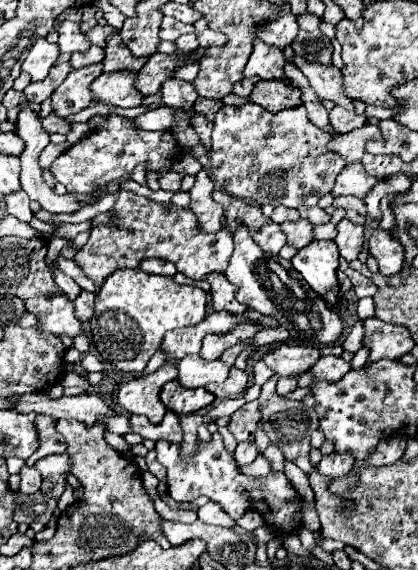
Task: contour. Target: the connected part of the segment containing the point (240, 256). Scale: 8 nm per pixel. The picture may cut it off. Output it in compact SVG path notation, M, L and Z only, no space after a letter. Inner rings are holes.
M238 220L238 228L234 232L234 246L236 248L230 256L230 262L228 262L228 268L224 274L226 274L228 282L236 286L238 302L246 304L248 308L258 310L260 314L272 314L280 322L288 322L282 318L282 314L278 312L278 306L268 296L268 292L264 290L264 286L256 274L256 266L258 266L258 260L264 256L264 250L252 240L248 228L240 220Z

